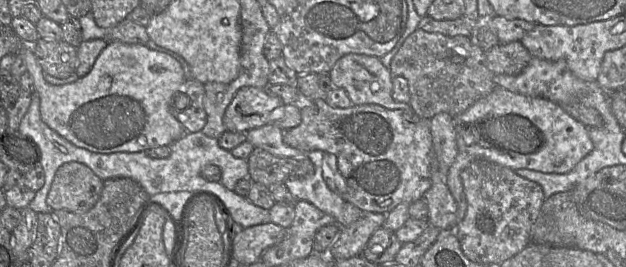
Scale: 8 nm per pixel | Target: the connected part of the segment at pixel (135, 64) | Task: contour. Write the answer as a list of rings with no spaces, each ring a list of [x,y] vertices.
[[[108,41],[90,72],[65,85],[46,82],[32,45],[19,52],[33,78],[34,92],[40,98],[43,122],[77,147],[94,153],[136,153],[170,146],[185,133],[171,107],[173,96],[186,80],[184,69],[173,56],[142,44]]]

